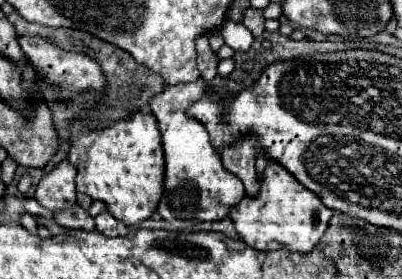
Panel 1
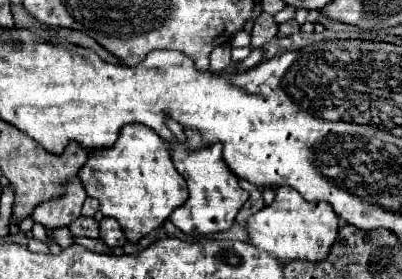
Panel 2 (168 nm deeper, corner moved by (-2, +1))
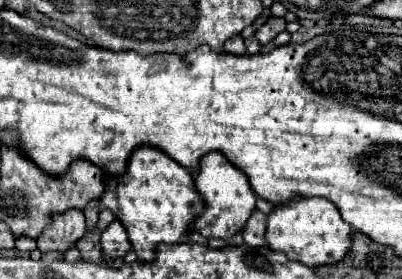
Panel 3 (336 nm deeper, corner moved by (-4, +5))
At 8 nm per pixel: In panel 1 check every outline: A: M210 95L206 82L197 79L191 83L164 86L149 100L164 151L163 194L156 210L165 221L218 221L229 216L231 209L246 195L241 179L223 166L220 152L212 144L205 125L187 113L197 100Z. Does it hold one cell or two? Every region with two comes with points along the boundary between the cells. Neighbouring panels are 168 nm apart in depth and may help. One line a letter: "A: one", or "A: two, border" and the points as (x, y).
A: one

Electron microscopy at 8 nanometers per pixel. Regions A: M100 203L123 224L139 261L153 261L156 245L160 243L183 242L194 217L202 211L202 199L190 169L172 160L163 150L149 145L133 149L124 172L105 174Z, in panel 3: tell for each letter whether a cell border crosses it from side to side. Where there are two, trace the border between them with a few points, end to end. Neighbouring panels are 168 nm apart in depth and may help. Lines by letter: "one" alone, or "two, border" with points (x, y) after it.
A: one

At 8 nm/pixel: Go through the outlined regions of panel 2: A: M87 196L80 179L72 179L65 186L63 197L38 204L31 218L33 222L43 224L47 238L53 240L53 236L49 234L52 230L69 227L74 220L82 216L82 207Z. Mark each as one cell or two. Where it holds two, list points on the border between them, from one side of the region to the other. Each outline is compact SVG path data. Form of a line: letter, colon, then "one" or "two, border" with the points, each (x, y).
A: one

